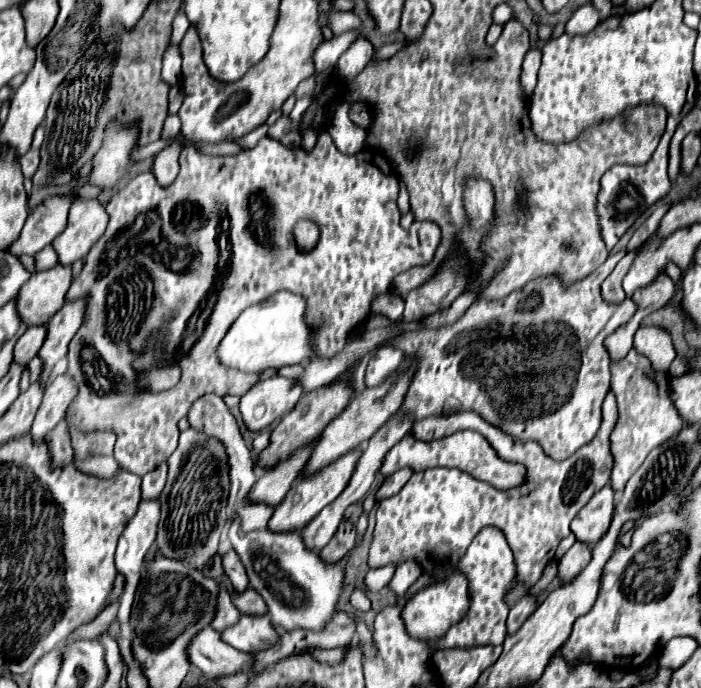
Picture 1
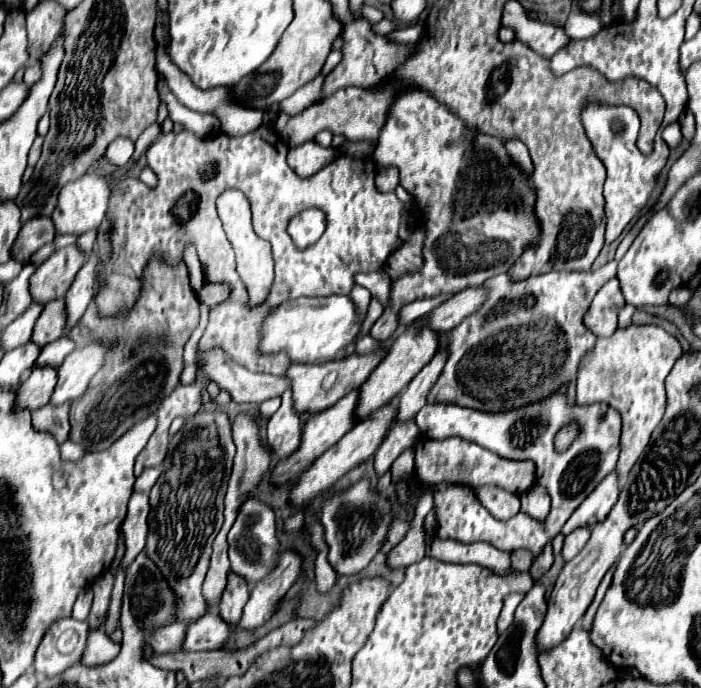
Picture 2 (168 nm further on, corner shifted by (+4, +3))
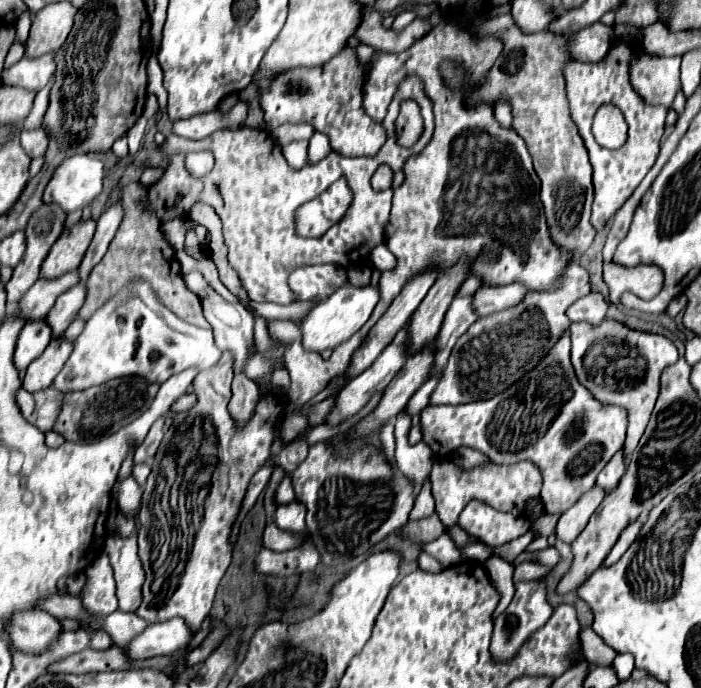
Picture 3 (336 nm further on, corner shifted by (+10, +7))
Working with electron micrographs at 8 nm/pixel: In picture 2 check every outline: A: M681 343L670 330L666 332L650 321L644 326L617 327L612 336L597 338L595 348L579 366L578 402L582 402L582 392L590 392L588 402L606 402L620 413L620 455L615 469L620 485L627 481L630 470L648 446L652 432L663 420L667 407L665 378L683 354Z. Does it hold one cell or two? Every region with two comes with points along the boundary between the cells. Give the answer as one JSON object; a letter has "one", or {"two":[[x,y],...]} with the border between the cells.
{"A":"one"}

